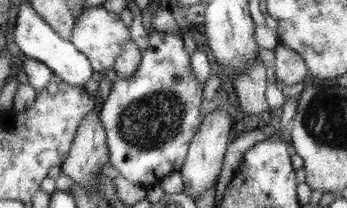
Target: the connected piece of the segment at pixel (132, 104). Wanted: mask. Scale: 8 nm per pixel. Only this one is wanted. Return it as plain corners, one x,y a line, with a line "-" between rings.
160,30
147,31
149,46
142,51
137,71
133,76
119,78
112,85
107,100
99,107
98,116
107,134
109,149
108,163
115,167
127,181
141,184
145,187
155,185
164,177
177,173
184,165
187,147
191,147
192,140
205,123
205,115
201,113
203,105
203,83
197,81
189,67
189,53
183,45
179,35
165,34

